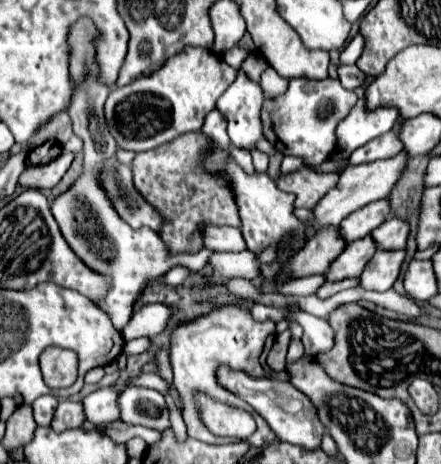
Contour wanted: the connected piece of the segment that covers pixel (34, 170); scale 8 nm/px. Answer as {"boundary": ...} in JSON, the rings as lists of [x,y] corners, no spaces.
{"boundary":[[[62,152],[50,164],[44,164],[44,166],[28,166],[20,174],[18,184],[24,186],[24,188],[38,188],[38,190],[54,188],[62,180],[62,176],[66,174],[66,170],[70,168],[72,160],[74,160],[74,154],[72,152]]]}

